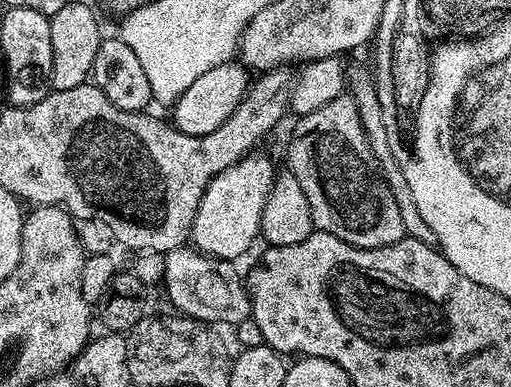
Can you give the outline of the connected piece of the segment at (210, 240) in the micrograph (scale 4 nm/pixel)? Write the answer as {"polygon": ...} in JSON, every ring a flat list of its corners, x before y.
{"polygon":[[252,152,237,164,225,168,205,188,197,216,191,225,190,241,201,254,217,258,236,260,261,234,261,216,267,203,267,196,275,184,277,169,260,152]]}

